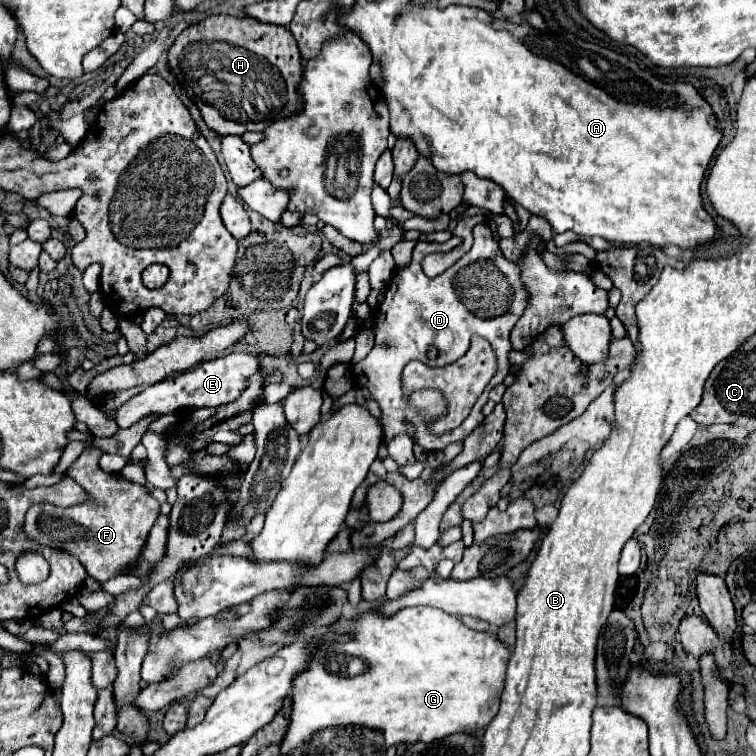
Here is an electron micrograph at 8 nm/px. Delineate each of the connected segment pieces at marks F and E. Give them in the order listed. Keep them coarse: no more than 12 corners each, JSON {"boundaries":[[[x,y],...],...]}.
{"boundaries":[[[85,451],[89,495],[31,505],[25,533],[75,555],[99,583],[135,563],[161,507]],[[225,353],[147,387],[115,409],[127,429],[151,413],[233,403],[261,371]]]}

